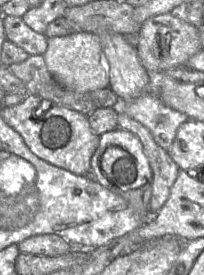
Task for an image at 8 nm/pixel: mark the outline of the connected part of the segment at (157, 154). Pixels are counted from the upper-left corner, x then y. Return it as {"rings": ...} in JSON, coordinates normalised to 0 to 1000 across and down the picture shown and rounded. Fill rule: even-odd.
{"rings":[[[603,404],[578,407],[578,462],[662,487],[701,531],[745,618],[735,782],[760,782],[819,731],[882,615],[828,553],[760,516],[740,480]]]}

